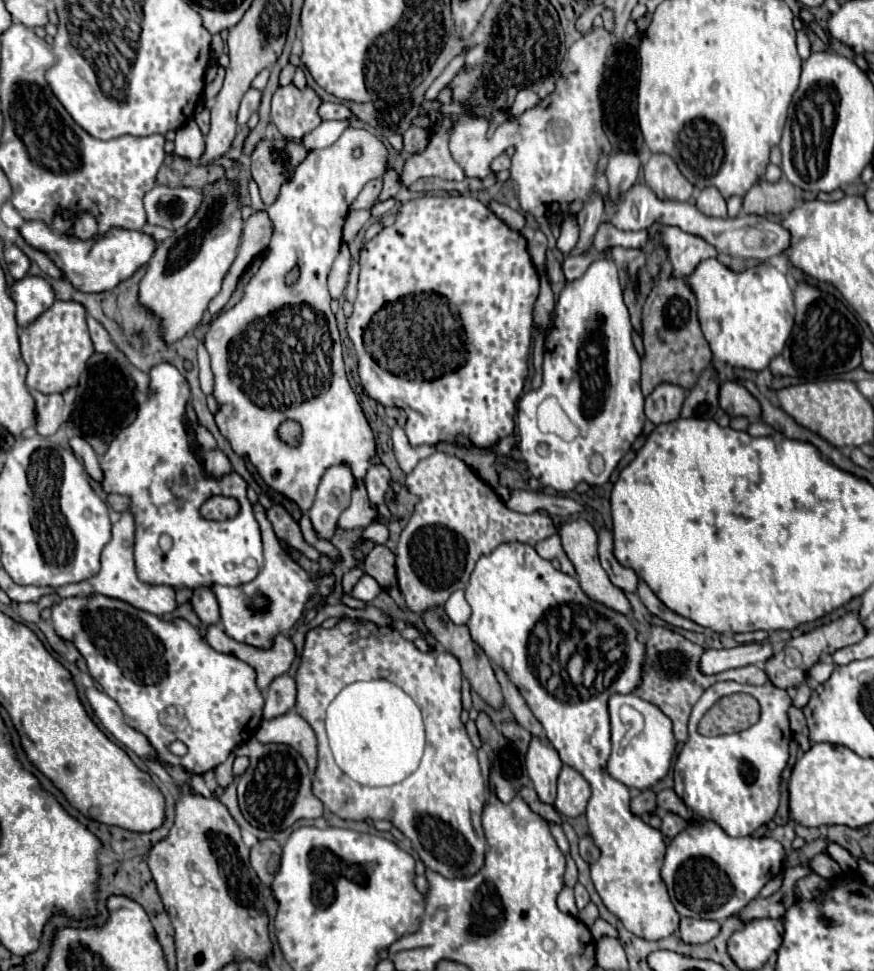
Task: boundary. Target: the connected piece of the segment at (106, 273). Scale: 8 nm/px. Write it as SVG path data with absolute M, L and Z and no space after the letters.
M25 221L19 227L19 233L33 249L47 253L49 259L61 269L63 277L75 289L87 291L87 293L101 293L101 291L113 289L117 283L129 279L139 267L147 265L147 261L151 259L155 251L155 243L149 235L141 231L129 231L129 229L117 229L117 227L85 241L75 235L55 233L43 221Z

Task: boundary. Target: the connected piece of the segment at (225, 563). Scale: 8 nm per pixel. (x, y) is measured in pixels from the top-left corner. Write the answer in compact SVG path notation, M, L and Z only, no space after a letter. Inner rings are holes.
M161 363L151 369L151 389L153 393L139 405L137 419L133 425L117 435L117 441L109 445L107 453L99 459L105 479L101 483L105 493L119 493L131 497L131 513L135 515L135 565L137 575L145 583L171 585L171 587L203 587L203 585L243 585L251 581L263 567L263 547L257 521L253 521L251 503L247 501L247 483L241 475L231 473L219 479L205 477L201 461L191 451L195 435L185 427L185 403L189 399L187 379L169 363ZM213 495L223 495L239 501L239 513L225 521L207 521L201 517L199 507ZM167 535L167 541L160 541Z

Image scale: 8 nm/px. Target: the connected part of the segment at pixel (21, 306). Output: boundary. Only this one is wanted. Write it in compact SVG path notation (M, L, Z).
M23 277L13 283L11 299L17 305L17 323L21 327L31 325L43 311L47 311L53 301L53 289L43 277Z

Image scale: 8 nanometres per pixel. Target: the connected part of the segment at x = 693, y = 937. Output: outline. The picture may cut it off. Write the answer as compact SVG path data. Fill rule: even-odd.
M683 917L679 923L679 937L687 945L701 945L711 941L719 933L719 923Z

